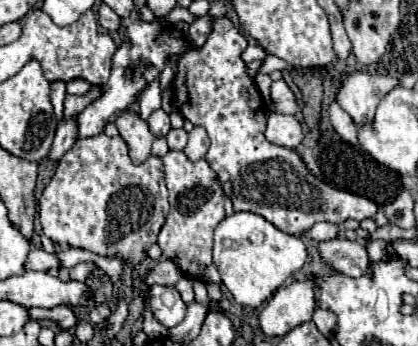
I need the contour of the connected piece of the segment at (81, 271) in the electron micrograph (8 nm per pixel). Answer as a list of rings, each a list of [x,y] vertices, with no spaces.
[[[85,262],[85,264],[77,264],[73,270],[69,270],[69,280],[79,280],[79,282],[85,282],[91,274],[91,270],[95,268],[93,262]]]

